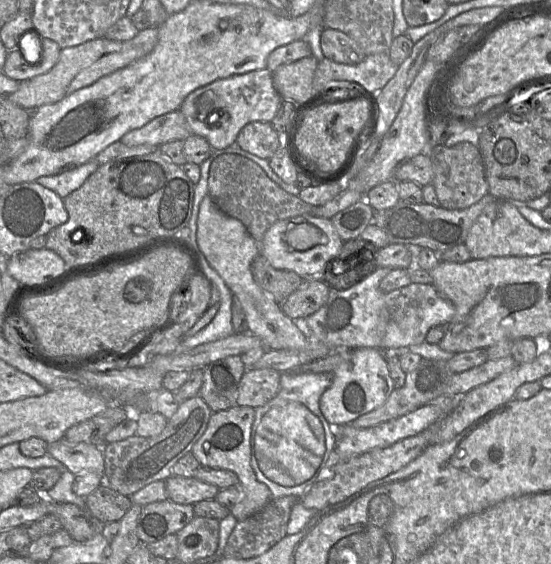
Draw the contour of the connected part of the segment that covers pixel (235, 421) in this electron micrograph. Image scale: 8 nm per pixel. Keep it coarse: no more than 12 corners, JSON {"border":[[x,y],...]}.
{"border":[[255,408],[213,412],[192,449],[200,465],[237,475],[238,521],[273,499],[251,465]]}

